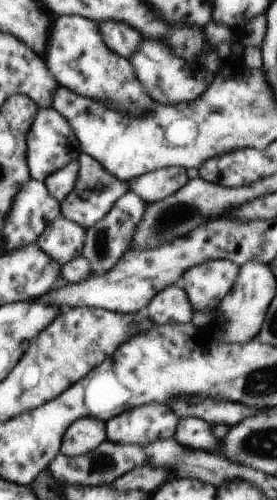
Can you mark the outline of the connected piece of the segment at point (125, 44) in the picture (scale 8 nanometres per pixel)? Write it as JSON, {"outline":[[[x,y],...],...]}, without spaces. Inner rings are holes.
{"outline":[[[114,20],[98,22],[98,32],[104,38],[106,46],[124,58],[128,58],[130,52],[140,42],[140,34],[124,22],[114,22]]]}

